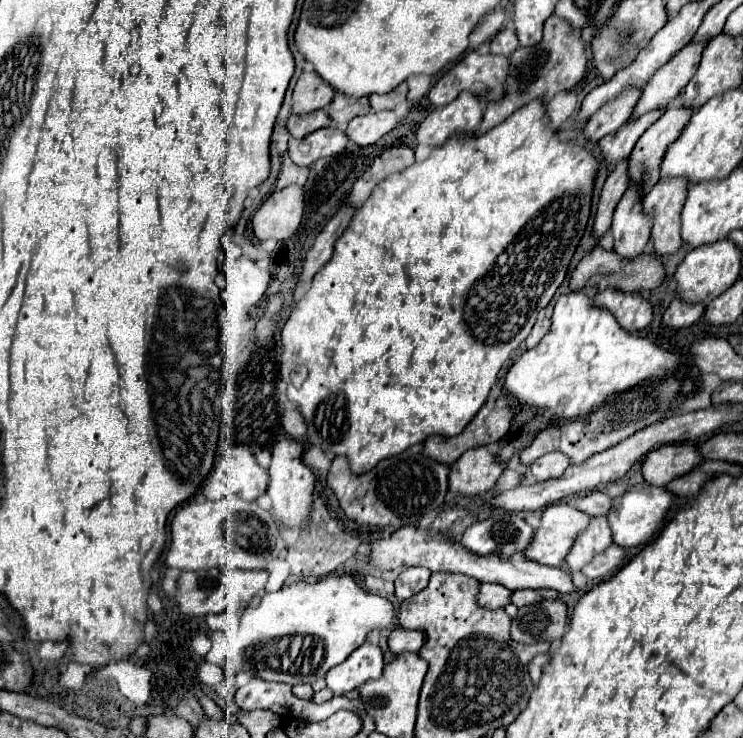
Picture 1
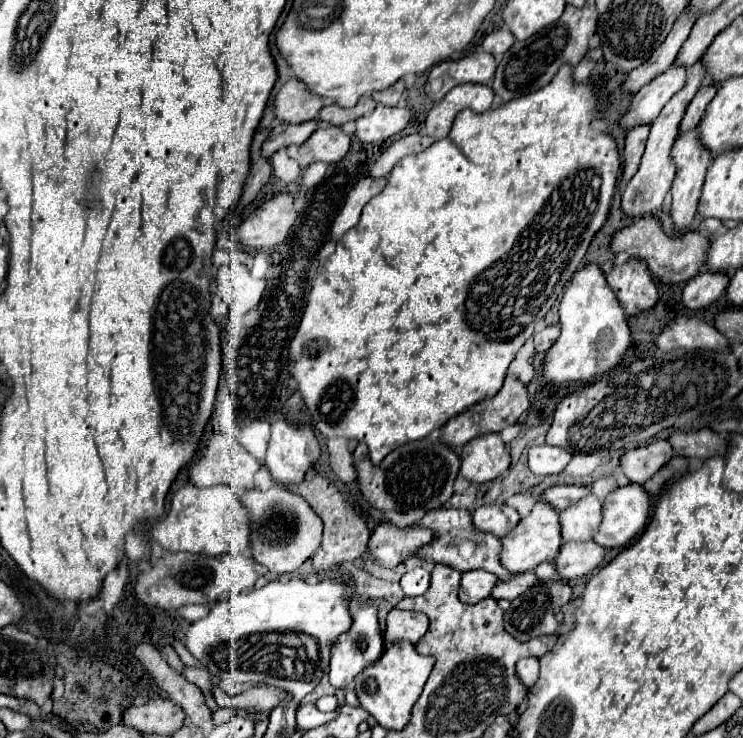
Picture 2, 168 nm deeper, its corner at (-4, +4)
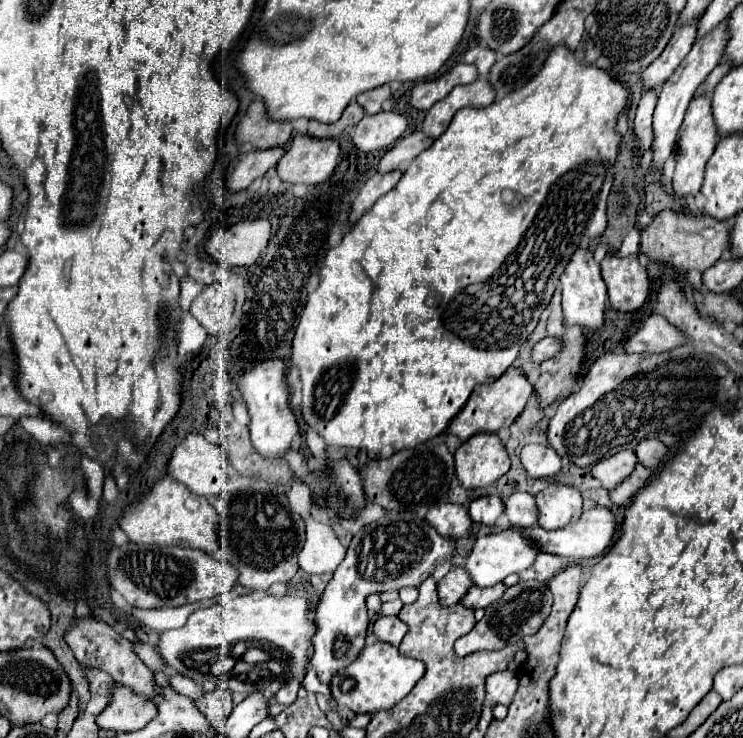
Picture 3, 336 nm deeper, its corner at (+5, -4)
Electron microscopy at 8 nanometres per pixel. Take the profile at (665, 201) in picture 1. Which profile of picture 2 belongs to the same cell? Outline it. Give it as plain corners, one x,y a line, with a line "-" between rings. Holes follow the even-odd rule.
697,126
677,138
677,142
673,146
673,162
677,166
677,174
675,174
673,188
671,188
671,194
673,194
671,216
679,230
685,230
691,224
691,220
695,218
697,204
701,198
701,188
705,182
705,172
707,172
711,160
713,160
713,156
709,156
709,152
705,152
705,148
701,148
701,144
697,144

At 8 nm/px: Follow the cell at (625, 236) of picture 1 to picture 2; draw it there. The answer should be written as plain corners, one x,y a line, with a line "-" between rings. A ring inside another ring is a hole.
699,60
693,68
689,68
685,88
681,88
681,92
677,92
677,96
673,96
673,100
669,100
669,104
661,110
661,116
657,116
657,120
653,120
653,124
651,124
651,134
647,138
647,148
645,148
641,166
639,166
637,174
625,186
623,202
621,202
623,212
629,214
633,220
641,218
641,216
655,216
661,210
663,198
665,198
667,190
671,188
671,182
675,176
675,168
673,168
673,160
671,160
671,148
679,136
681,114
685,112
689,100
693,100
693,96
697,94
699,86
703,84
703,78
705,78
705,68
701,68
701,60

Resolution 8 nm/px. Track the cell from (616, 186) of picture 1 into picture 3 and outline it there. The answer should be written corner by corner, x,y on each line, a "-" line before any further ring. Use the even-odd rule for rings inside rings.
646,92
638,104
634,118
634,140
638,144
638,152
644,154
652,146
652,112
656,106
656,92

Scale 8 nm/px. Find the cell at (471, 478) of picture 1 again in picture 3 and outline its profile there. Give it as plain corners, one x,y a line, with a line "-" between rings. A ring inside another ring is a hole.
476,434
454,452
456,478
466,490
492,486
510,468
510,458
498,434

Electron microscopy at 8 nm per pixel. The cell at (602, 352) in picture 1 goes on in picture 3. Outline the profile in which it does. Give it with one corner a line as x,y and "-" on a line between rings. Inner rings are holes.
578,248
568,262
568,268
564,270
564,276
560,276
560,290
562,290
562,310
564,310
564,326
580,326
582,330
600,330
606,320
606,302
608,292
606,284
600,276
600,266
594,262
590,250

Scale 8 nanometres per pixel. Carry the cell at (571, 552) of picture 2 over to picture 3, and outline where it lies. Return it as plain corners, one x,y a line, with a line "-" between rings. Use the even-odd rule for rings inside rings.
540,552
536,558
536,564
528,570
524,570
524,574
520,574
522,580
538,580
538,582
550,582
558,572
562,572
568,566
568,560
556,554
546,554

